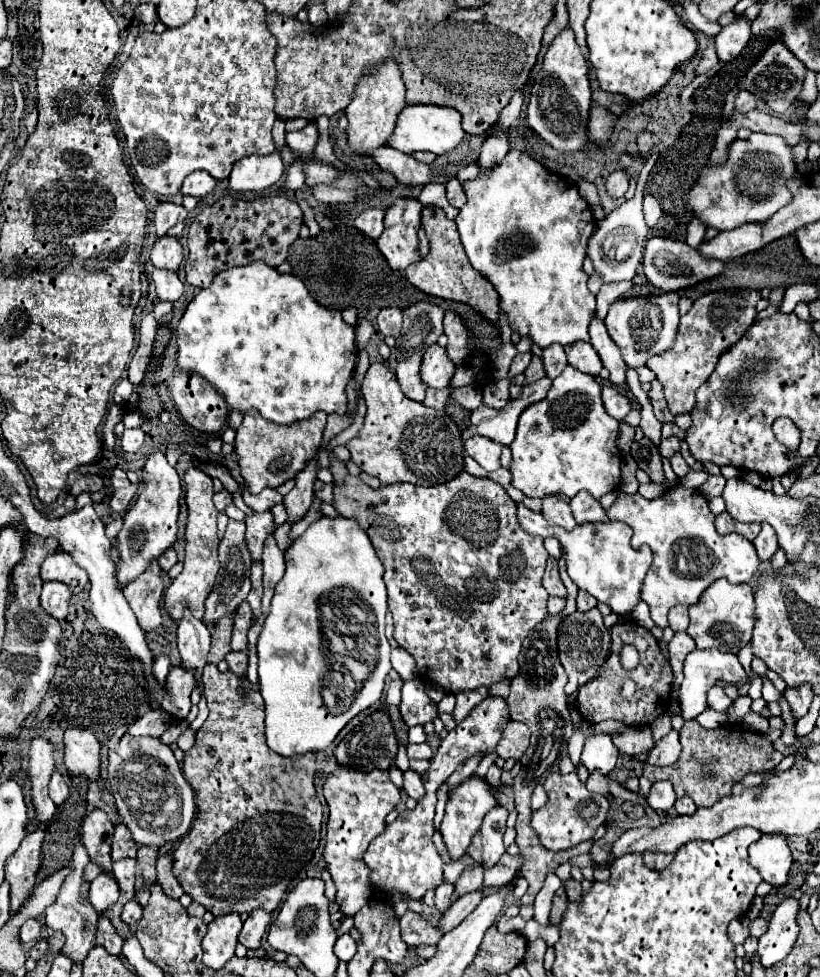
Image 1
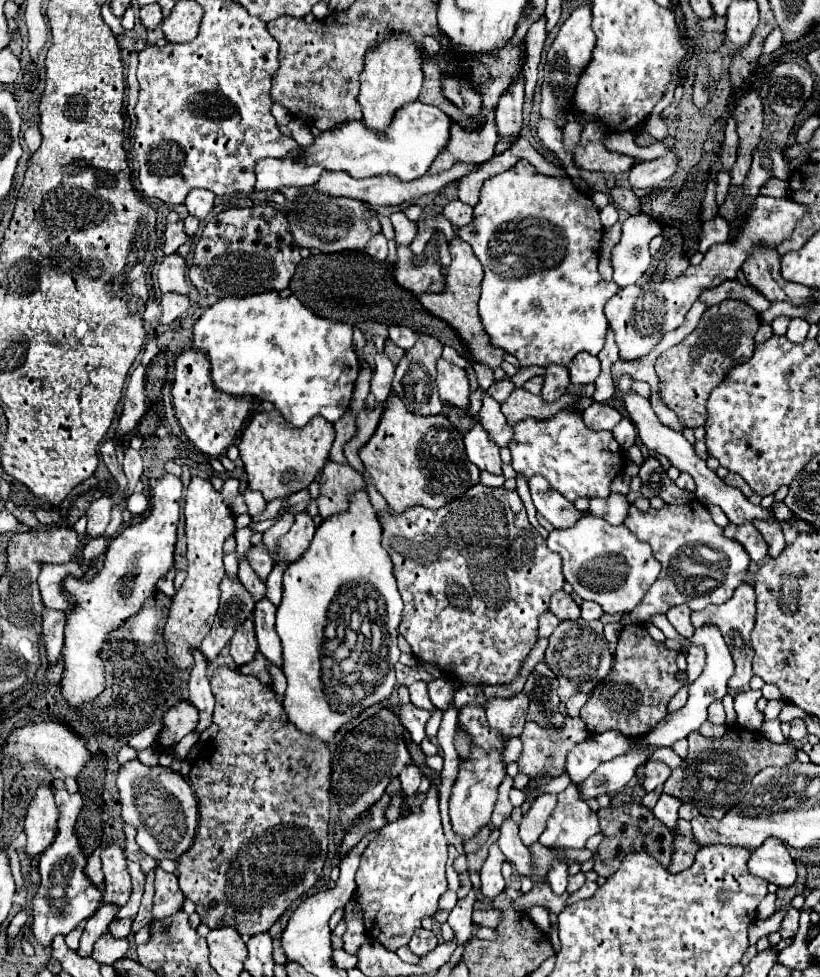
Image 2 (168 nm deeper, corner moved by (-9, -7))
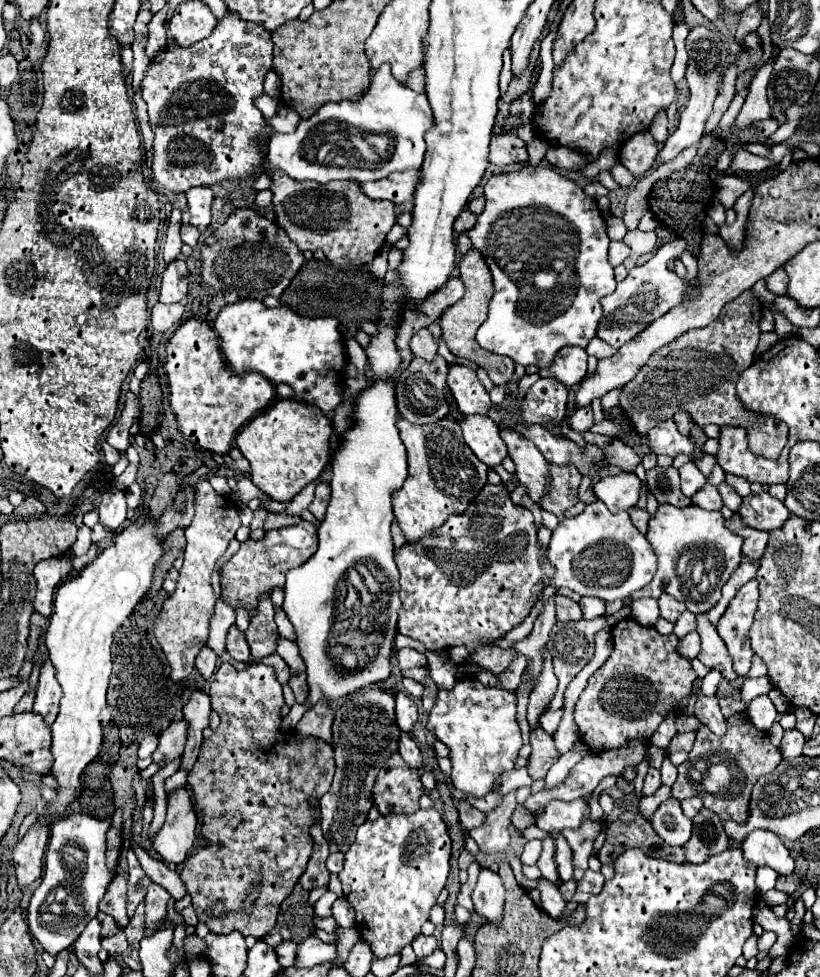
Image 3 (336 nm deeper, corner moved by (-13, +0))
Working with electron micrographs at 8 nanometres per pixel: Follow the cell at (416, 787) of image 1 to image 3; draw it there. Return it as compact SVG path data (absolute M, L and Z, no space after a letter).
M402 733L398 753L402 755L402 759L404 759L410 767L414 767L414 769L420 769L420 767L422 767L422 753L420 753L418 745L410 739L408 733Z

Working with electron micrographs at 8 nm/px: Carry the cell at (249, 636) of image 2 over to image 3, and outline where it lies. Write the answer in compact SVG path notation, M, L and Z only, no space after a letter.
M232 625L228 629L228 637L226 637L226 651L236 659L236 661L250 661L250 653L248 653L248 641L244 637L244 631L240 631L236 625Z

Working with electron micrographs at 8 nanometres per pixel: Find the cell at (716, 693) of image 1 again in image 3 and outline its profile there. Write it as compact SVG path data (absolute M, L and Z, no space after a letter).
M706 697L696 705L696 717L708 727L712 729L716 735L724 735L726 733L726 719L720 711L718 699L716 697Z

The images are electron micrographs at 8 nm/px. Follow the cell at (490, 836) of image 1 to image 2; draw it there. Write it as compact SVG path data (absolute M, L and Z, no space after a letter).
M492 844L490 846L490 854L488 854L488 860L484 862L482 870L480 870L480 892L486 896L486 898L494 898L498 896L502 890L504 890L504 878L500 874L500 868L504 864L506 856L500 852L498 844Z

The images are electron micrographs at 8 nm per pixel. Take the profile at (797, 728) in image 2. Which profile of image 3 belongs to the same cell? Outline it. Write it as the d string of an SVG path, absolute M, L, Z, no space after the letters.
M788 729L784 733L784 739L782 739L782 757L798 757L802 755L802 749L804 749L804 735L798 731L798 729Z

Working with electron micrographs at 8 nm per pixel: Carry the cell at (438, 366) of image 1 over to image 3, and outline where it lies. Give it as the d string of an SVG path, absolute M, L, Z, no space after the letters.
M450 365L448 367L448 387L458 403L462 415L480 413L486 415L492 407L492 401L476 377L476 371L466 365Z

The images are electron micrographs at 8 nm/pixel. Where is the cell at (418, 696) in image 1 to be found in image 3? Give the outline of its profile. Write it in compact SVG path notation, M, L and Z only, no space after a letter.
M396 693L396 723L402 731L412 731L418 721L418 705L406 693Z

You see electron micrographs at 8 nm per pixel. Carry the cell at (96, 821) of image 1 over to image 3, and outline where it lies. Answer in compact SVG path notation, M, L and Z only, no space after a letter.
M116 873L104 899L100 901L100 911L112 915L120 927L128 925L126 915L126 887L128 887L128 873Z

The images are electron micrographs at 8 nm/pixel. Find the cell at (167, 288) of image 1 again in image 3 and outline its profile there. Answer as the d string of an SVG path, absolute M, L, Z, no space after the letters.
M156 303L152 307L152 327L156 331L168 331L174 325L178 325L182 321L184 315L184 305L176 303L176 305L164 305L164 303Z

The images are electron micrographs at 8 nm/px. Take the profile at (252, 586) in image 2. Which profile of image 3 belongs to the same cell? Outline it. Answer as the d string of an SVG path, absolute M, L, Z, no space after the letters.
M264 593L264 597L260 597L260 603L254 609L250 627L246 629L246 639L248 639L254 661L276 651L278 629L274 623L274 605L272 605L272 599L268 593Z

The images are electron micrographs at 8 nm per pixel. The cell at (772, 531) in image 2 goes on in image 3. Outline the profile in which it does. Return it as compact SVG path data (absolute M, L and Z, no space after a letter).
M760 491L758 495L744 497L744 503L738 513L742 515L742 521L748 527L768 533L780 529L780 525L784 525L784 521L790 517L784 503L768 495L768 491Z

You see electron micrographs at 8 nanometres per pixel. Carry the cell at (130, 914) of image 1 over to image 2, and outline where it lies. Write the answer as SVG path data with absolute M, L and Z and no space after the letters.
M120 918L120 920L112 920L108 926L108 932L114 938L126 938L130 934L130 926L132 926L132 918Z

